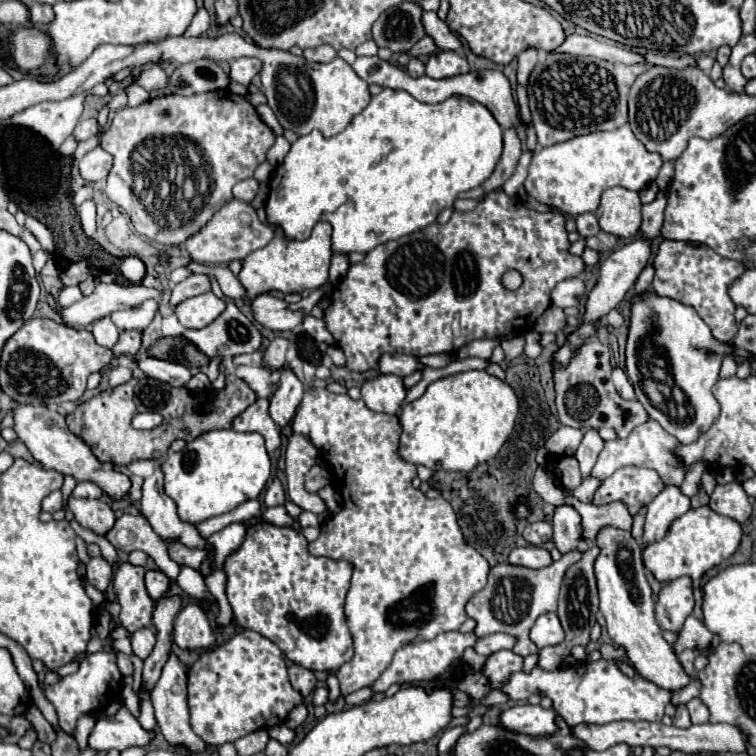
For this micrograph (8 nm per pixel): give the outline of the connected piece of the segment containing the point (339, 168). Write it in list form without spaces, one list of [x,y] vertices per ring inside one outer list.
[[[383,88],[383,92],[373,96],[369,106],[359,116],[355,116],[349,122],[349,126],[343,132],[339,132],[337,136],[327,140],[319,134],[319,130],[313,130],[311,134],[301,136],[301,138],[297,138],[297,142],[291,144],[289,154],[285,156],[283,164],[277,166],[275,176],[271,180],[271,192],[269,192],[269,200],[267,200],[267,216],[269,216],[269,222],[279,224],[283,228],[285,236],[293,238],[293,240],[307,238],[307,234],[311,234],[311,228],[315,226],[315,222],[327,220],[333,226],[333,252],[345,252],[345,254],[349,254],[349,252],[369,252],[379,244],[385,244],[389,240],[397,240],[401,236],[413,234],[415,230],[423,230],[425,226],[433,224],[437,214],[443,208],[453,206],[459,192],[467,192],[471,188],[477,188],[491,176],[491,172],[493,172],[493,168],[495,168],[495,164],[501,156],[501,148],[503,148],[503,128],[499,126],[495,116],[483,104],[479,104],[475,100],[469,100],[465,96],[451,96],[441,104],[425,104],[425,102],[415,100],[405,90]]]

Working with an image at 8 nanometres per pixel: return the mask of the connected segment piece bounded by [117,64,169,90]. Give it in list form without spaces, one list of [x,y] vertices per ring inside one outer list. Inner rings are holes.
[[[151,66],[151,68],[147,68],[147,70],[141,70],[137,76],[133,76],[133,74],[129,74],[127,78],[123,78],[121,82],[117,82],[119,84],[119,88],[127,88],[127,86],[131,86],[131,84],[139,84],[141,88],[145,88],[145,90],[157,90],[157,88],[165,88],[167,86],[167,74],[163,72],[163,68],[161,66]]]

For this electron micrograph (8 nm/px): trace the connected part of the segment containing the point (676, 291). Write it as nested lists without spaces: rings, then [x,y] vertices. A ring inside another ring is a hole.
[[[663,240],[653,260],[653,268],[655,268],[655,278],[651,286],[657,296],[673,298],[685,306],[695,308],[699,318],[711,328],[713,336],[719,342],[729,342],[735,336],[737,332],[737,324],[733,318],[735,304],[731,302],[727,288],[735,278],[739,278],[745,272],[743,264],[719,256],[705,244],[693,246],[681,240]]]

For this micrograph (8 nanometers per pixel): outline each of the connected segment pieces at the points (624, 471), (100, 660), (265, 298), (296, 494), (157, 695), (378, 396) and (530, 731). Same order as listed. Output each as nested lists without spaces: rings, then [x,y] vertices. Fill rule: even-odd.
[[[625,466],[601,482],[593,496],[593,504],[623,502],[629,514],[637,516],[639,510],[663,490],[663,486],[665,484],[655,470]]]
[[[111,650],[111,652],[89,654],[79,664],[79,670],[75,674],[69,674],[51,686],[45,686],[45,696],[57,710],[59,726],[65,732],[73,732],[79,716],[103,710],[107,704],[111,704],[115,698],[121,696],[121,688],[123,688],[123,676],[117,668],[117,654]]]
[[[331,282],[315,288],[309,298],[303,298],[295,304],[287,304],[285,300],[279,300],[279,298],[273,298],[269,294],[259,294],[253,298],[251,302],[251,310],[253,310],[253,316],[255,320],[269,328],[269,330],[277,330],[277,332],[285,332],[285,330],[293,330],[297,324],[301,324],[303,320],[303,314],[309,314],[311,308],[317,304],[317,300],[329,292]]]
[[[293,434],[289,438],[287,452],[285,452],[285,474],[287,474],[289,500],[301,506],[303,510],[321,514],[327,510],[325,502],[315,494],[307,494],[307,490],[303,488],[303,476],[313,464],[317,464],[317,460],[319,460],[319,450],[315,448],[309,436]]]
[[[175,654],[169,656],[163,674],[159,678],[159,682],[155,684],[153,692],[151,692],[151,702],[155,708],[155,720],[157,726],[161,730],[161,734],[165,736],[165,740],[171,746],[185,746],[189,752],[205,752],[207,744],[193,732],[191,724],[189,724],[189,710],[187,710],[187,676],[185,676],[185,668],[179,662],[179,658]]]
[[[389,374],[389,376],[377,376],[373,380],[367,380],[361,386],[361,394],[369,410],[397,414],[399,406],[405,400],[407,388],[403,384],[403,378]]]
[[[517,704],[511,708],[505,708],[499,714],[499,726],[527,736],[545,736],[553,734],[557,730],[555,724],[555,710],[543,710],[541,706],[531,704]]]

